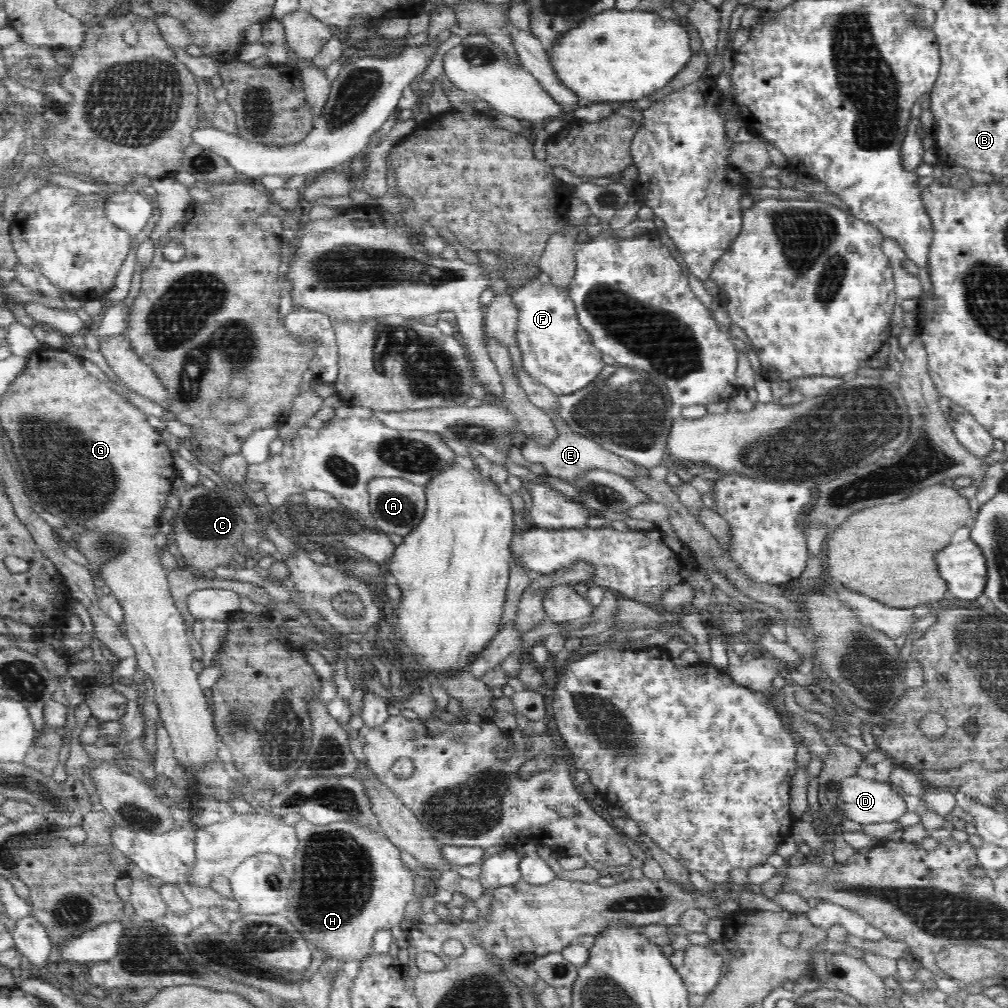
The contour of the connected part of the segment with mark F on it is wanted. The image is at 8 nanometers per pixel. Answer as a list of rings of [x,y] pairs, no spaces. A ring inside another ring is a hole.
[[[530,280],[522,288],[518,288],[516,292],[512,290],[511,301],[517,308],[518,320],[516,321],[515,340],[522,353],[523,370],[531,376],[531,379],[541,383],[551,392],[558,396],[573,394],[596,380],[596,376],[600,374],[600,371],[606,364],[609,364],[603,352],[594,346],[589,332],[580,324],[569,291],[550,282],[542,284],[538,280]]]

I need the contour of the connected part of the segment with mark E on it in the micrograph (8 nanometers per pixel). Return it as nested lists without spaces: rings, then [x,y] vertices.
[[[551,418],[551,420],[554,427],[556,427],[556,431],[558,431],[558,438],[552,441],[552,444],[543,446],[538,441],[527,439],[520,446],[522,456],[528,462],[544,466],[546,471],[544,475],[554,476],[554,478],[566,480],[568,483],[572,482],[574,478],[578,478],[578,476],[600,470],[626,477],[629,480],[636,476],[649,478],[649,470],[646,467],[642,467],[632,460],[624,460],[620,456],[605,450],[597,442],[589,440],[589,438],[585,438],[576,432],[570,432],[562,418]]]

